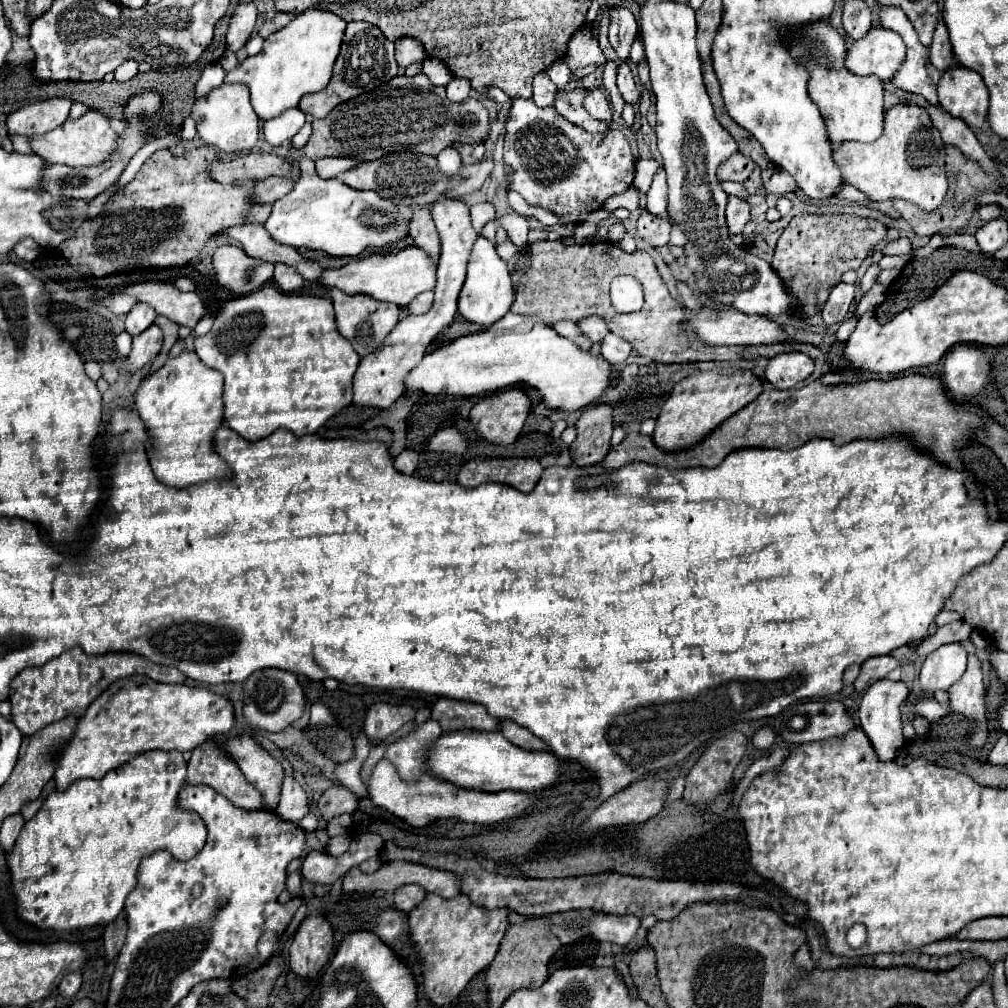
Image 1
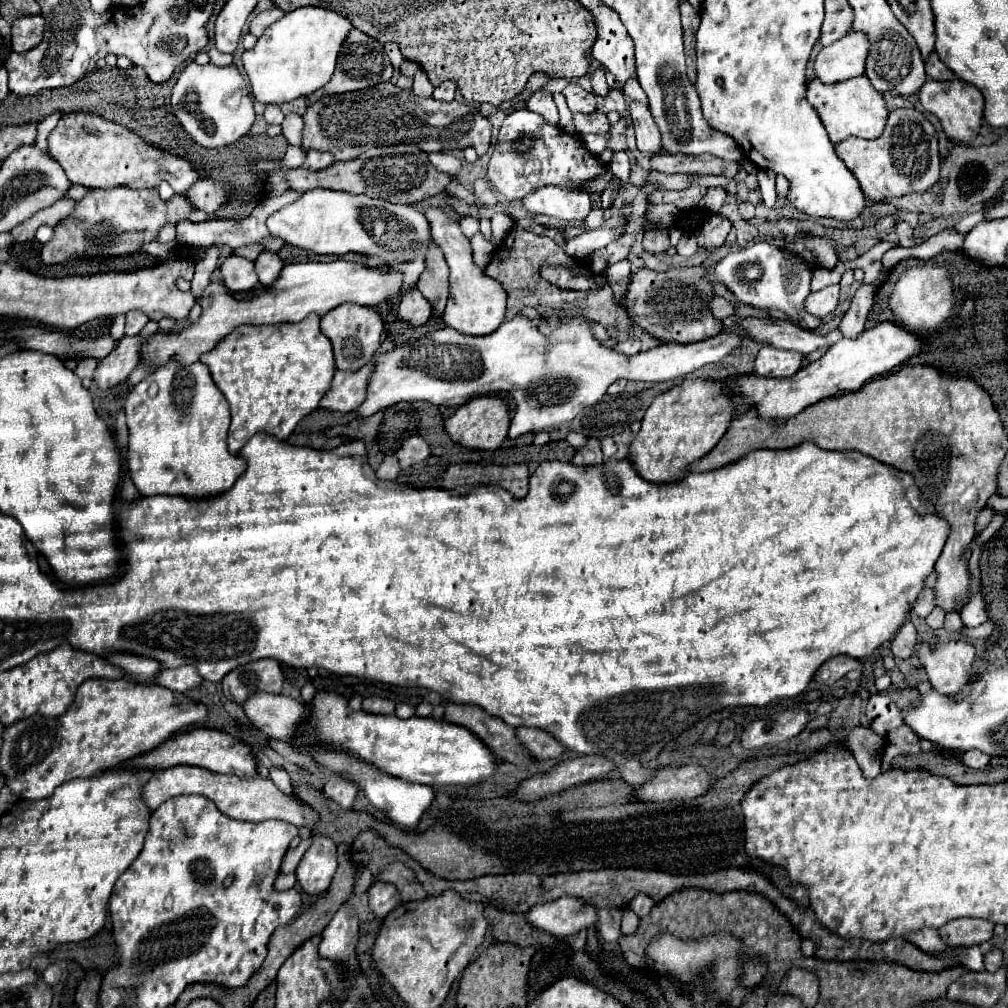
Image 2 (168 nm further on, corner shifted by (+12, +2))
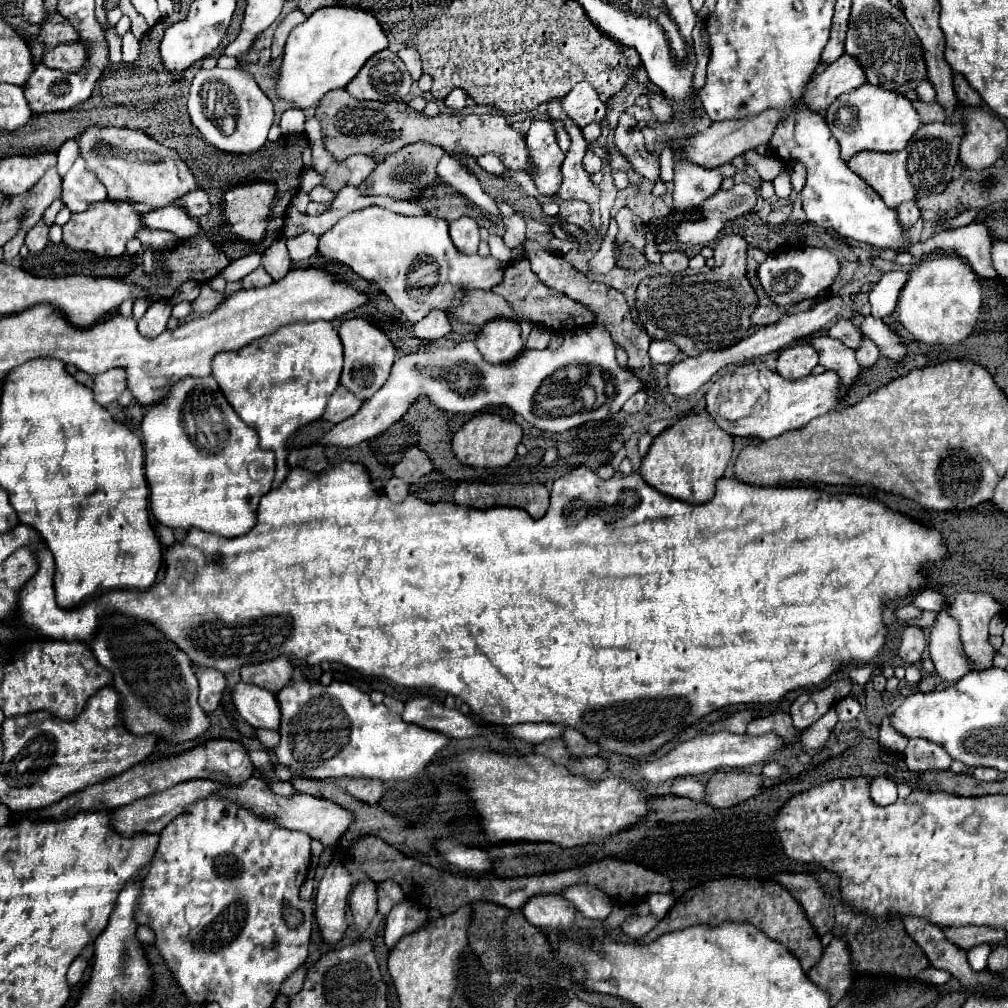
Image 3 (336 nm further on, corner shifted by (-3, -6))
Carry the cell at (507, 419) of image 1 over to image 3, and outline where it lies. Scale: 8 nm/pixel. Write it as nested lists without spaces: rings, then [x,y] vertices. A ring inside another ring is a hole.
[[[480,413],[472,417],[454,437],[452,451],[464,463],[472,467],[506,467],[516,457],[516,447],[522,441],[522,429],[514,421],[506,421],[496,413]]]

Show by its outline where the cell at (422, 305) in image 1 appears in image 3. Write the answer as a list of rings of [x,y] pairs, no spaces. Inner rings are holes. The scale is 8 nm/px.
[[[430,311],[414,325],[414,335],[426,341],[438,341],[450,333],[450,321],[444,311]]]

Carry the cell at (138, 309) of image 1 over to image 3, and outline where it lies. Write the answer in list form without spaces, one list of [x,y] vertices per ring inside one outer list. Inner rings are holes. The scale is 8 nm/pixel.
[[[168,299],[164,301],[156,301],[148,307],[146,315],[138,321],[138,331],[146,337],[146,339],[152,339],[152,337],[158,337],[164,329],[166,329],[166,323],[170,319],[170,311],[172,311],[172,303]]]

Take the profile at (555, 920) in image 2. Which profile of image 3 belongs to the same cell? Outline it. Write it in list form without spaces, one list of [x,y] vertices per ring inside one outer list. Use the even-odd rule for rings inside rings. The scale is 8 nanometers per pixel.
[[[536,895],[524,905],[522,913],[538,929],[566,931],[574,925],[576,907],[560,895]]]

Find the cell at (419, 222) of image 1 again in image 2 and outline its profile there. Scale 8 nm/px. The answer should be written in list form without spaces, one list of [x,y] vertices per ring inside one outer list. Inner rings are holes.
[[[431,241],[427,251],[427,271],[421,275],[417,289],[431,303],[433,315],[443,317],[445,303],[449,299],[449,267],[441,249]]]

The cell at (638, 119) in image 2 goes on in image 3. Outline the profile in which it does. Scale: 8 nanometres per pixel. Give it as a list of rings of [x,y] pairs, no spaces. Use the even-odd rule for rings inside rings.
[[[680,153],[674,157],[674,209],[688,211],[698,207],[706,197],[720,189],[722,175],[718,169],[680,163]]]

